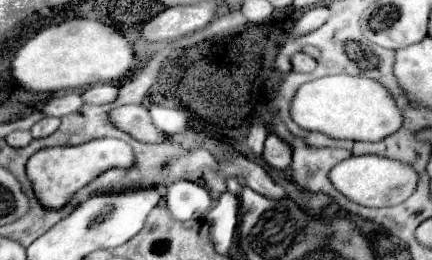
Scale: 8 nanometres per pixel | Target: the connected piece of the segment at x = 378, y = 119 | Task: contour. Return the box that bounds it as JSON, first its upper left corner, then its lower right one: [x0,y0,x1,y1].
[292,75,404,141]

